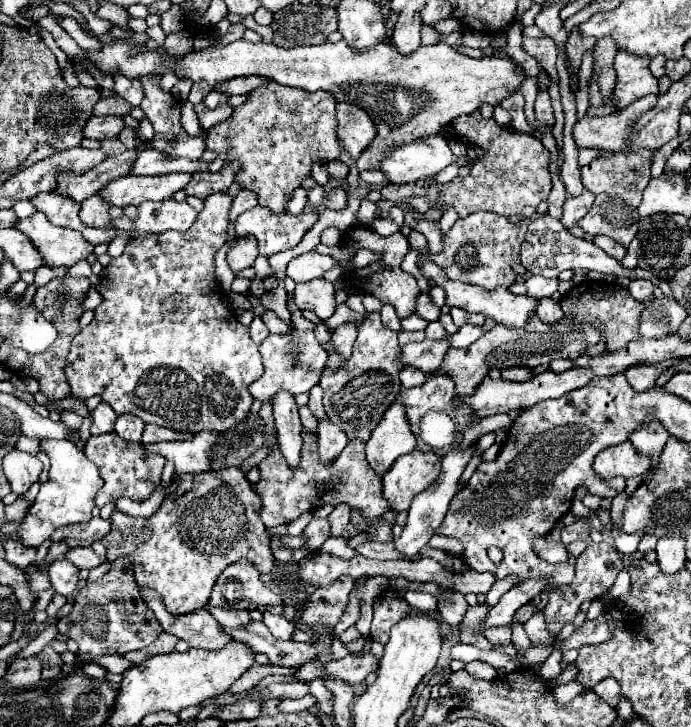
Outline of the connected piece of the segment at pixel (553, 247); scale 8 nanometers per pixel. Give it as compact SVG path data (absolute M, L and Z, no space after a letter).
M550 214L540 216L540 218L530 222L528 232L524 236L524 242L522 242L522 248L520 248L520 262L532 274L542 274L546 278L556 278L562 270L574 270L574 268L596 270L602 274L612 274L616 278L628 278L628 280L632 280L632 274L634 274L634 270L624 268L620 260L608 256L606 252L596 248L592 242L588 242L584 238L574 238L562 226L562 222L552 218Z

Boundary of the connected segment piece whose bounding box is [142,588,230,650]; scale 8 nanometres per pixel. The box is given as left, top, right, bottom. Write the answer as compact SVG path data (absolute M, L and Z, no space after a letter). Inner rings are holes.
M144 588L142 598L146 606L156 614L156 620L162 624L164 632L174 634L180 640L186 640L192 648L218 650L222 648L222 644L226 644L226 640L230 640L230 636L220 630L220 624L210 616L206 608L198 608L190 614L174 616L166 610L166 604L158 596L158 592Z

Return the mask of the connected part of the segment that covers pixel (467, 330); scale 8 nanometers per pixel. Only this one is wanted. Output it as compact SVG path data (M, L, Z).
M466 324L466 326L462 326L462 328L452 336L452 346L454 346L454 348L468 348L468 346L470 346L472 342L476 342L482 334L484 334L482 326Z

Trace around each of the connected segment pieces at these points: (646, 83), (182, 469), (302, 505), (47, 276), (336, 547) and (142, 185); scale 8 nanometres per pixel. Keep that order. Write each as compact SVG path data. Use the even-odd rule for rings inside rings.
M628 52L616 54L616 94L620 96L620 108L626 108L646 94L658 94L658 80L648 70L648 64L648 56L630 56Z
M200 432L188 442L144 444L144 454L162 456L164 460L172 462L176 474L200 474L210 468L210 456L216 438L216 432Z
M302 428L302 460L296 468L292 468L286 458L282 456L278 444L270 448L268 456L256 464L260 472L260 480L254 484L256 492L262 498L260 518L266 526L278 526L278 524L290 524L304 512L314 512L316 508L322 508L326 504L338 506L348 504L352 508L362 510L364 518L376 518L382 516L388 510L386 500L382 500L382 486L380 486L380 474L374 472L374 468L366 460L366 442L364 440L350 440L348 446L342 450L340 456L336 456L330 464L322 462L318 456L318 434Z
M60 266L58 268L40 267L35 271L34 285L41 287L46 285L52 278L62 278L66 275L68 268Z
M330 536L324 544L322 544L322 552L338 556L338 558L352 558L358 556L358 552L354 548L348 546L346 538Z
M190 174L164 176L122 176L98 190L98 196L112 206L140 206L144 200L166 200L190 182Z

